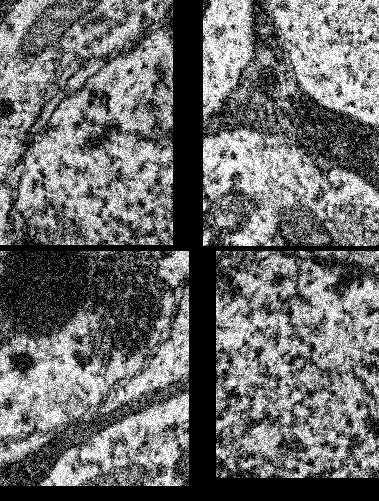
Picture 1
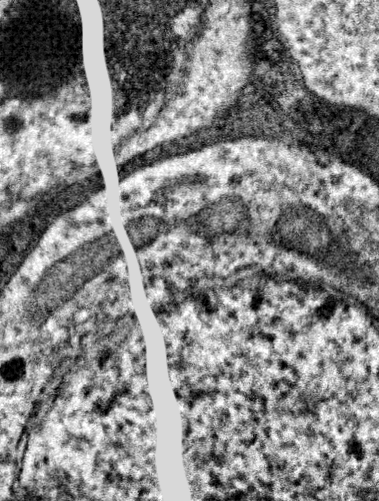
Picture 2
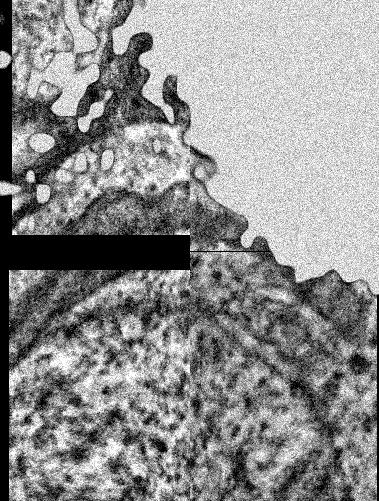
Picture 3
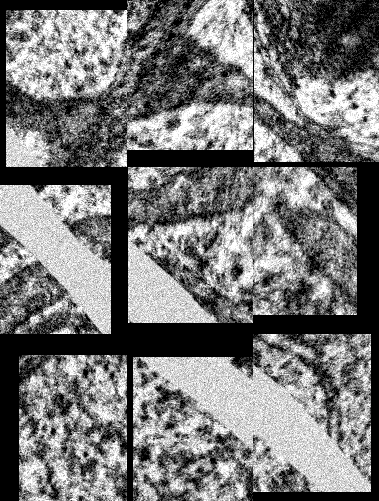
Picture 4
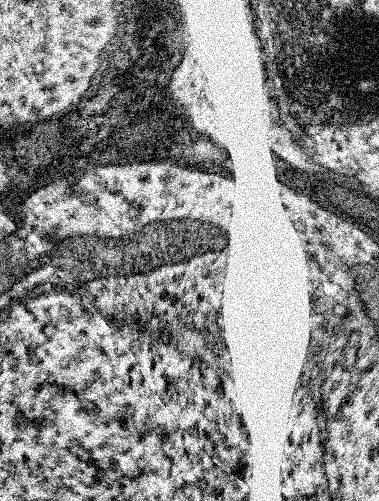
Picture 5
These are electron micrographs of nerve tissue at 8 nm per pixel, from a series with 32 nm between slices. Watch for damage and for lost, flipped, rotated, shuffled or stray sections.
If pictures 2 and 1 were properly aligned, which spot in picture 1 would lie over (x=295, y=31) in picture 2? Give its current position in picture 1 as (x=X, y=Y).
(x=287, y=20)

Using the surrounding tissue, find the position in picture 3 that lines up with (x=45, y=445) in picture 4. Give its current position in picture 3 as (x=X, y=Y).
(x=17, y=432)

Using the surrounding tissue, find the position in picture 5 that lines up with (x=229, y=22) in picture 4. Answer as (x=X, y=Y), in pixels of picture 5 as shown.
(x=197, y=90)

